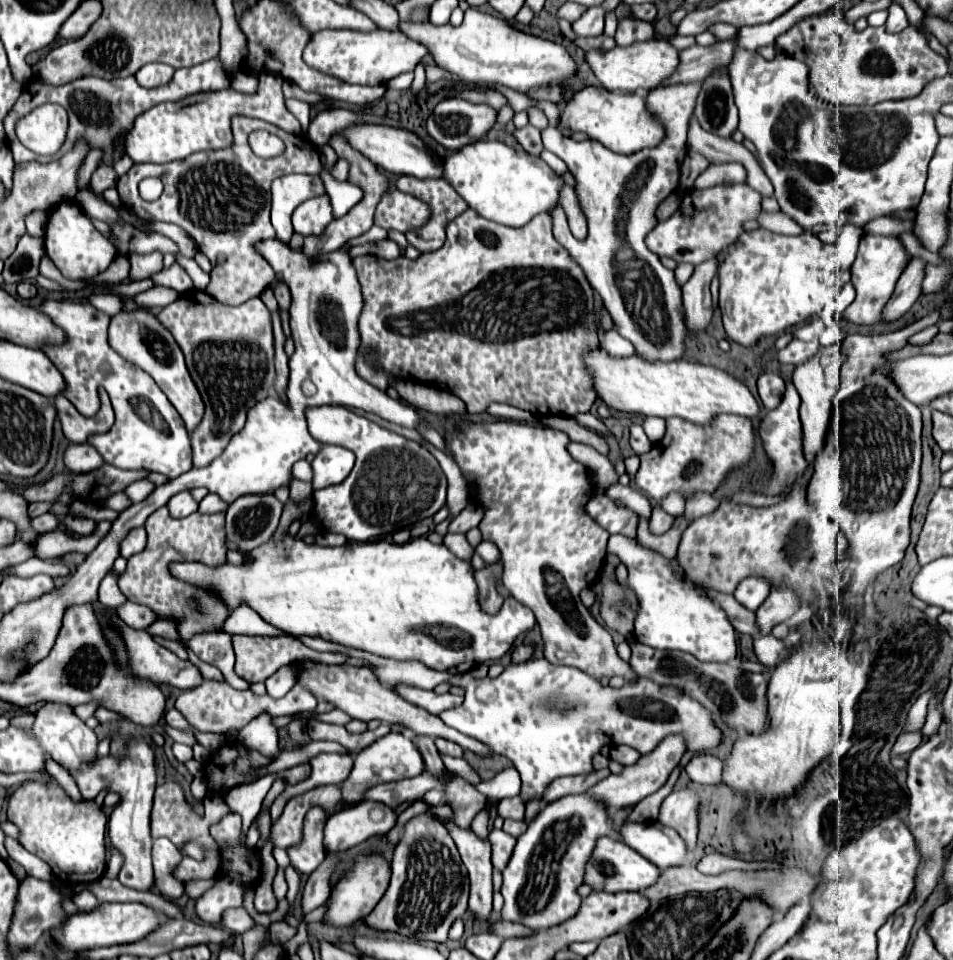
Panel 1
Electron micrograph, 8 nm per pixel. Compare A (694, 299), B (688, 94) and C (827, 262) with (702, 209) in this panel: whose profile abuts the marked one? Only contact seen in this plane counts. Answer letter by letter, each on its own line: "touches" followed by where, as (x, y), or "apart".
A: touches (705, 260)
B: touches (645, 242)
C: touches (732, 243)

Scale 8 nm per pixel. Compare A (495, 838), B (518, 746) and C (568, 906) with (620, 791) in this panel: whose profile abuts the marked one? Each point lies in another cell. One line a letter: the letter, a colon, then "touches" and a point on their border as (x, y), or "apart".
A: apart
B: touches (665, 738)
C: touches (598, 800)

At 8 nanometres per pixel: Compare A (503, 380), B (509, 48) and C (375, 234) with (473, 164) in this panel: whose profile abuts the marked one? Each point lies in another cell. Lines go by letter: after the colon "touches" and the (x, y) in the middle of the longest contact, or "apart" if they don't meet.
A: touches (506, 224)
B: apart
C: apart

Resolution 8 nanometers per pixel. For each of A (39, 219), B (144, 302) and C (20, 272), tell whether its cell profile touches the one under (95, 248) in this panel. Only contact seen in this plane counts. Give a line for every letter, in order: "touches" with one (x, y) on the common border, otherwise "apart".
A: touches (45, 225)
B: apart
C: touches (43, 246)

